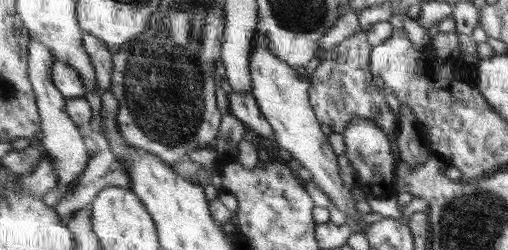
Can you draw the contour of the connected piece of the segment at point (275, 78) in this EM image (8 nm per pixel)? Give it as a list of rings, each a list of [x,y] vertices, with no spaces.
[[[255,31],[253,37],[253,49],[249,57],[249,71],[251,76],[252,90],[250,93],[256,99],[259,111],[264,119],[273,128],[275,141],[283,149],[290,151],[292,157],[301,161],[301,165],[308,169],[313,175],[311,181],[315,182],[328,195],[339,211],[347,216],[349,224],[359,226],[358,232],[364,232],[373,220],[373,217],[357,216],[355,202],[349,192],[349,184],[341,181],[339,177],[338,156],[333,151],[328,142],[328,136],[321,130],[321,125],[317,121],[313,107],[310,105],[308,89],[310,83],[307,79],[300,77],[296,68],[292,68],[283,60],[277,59],[269,47],[267,39]]]

